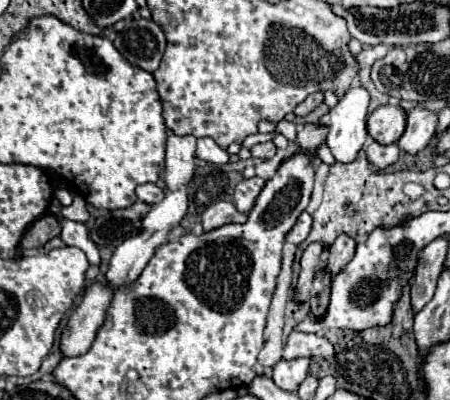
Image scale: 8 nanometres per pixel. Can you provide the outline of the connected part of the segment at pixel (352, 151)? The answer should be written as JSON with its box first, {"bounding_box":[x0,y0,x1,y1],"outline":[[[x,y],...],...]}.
{"bounding_box":[319,87,369,163],"outline":[[[363,87],[349,89],[335,109],[319,119],[321,125],[329,127],[327,147],[331,149],[337,163],[353,163],[367,139],[367,107],[369,93]]]}

